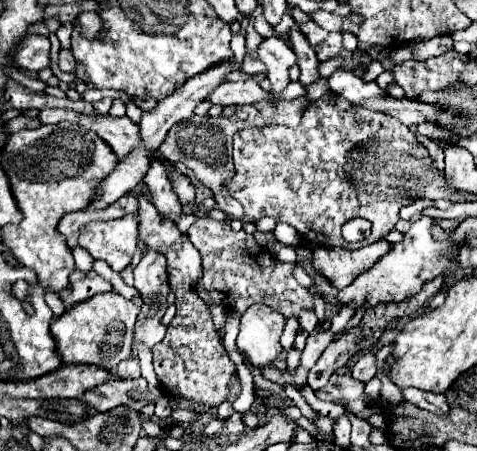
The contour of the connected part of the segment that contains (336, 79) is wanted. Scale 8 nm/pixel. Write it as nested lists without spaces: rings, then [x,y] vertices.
[[[335,70],[331,76],[329,76],[329,88],[333,92],[339,92],[345,100],[357,104],[357,102],[363,102],[363,100],[369,100],[369,98],[391,98],[387,94],[387,90],[383,90],[381,86],[377,86],[377,82],[365,82],[363,78],[355,76],[351,70]]]

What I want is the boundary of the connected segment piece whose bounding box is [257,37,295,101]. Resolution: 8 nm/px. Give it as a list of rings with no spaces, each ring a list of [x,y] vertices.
[[[277,37],[264,39],[257,50],[259,50],[259,54],[261,54],[259,60],[267,66],[267,78],[269,78],[269,82],[271,82],[271,93],[275,96],[272,101],[276,101],[279,92],[289,84],[289,68],[295,64],[295,54],[293,54],[293,50],[289,48],[287,42]]]

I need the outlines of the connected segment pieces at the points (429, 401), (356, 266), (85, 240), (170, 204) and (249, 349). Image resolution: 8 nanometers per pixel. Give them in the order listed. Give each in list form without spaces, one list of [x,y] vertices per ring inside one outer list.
[[[407,388],[401,390],[403,398],[423,410],[435,412],[435,414],[447,414],[449,406],[445,402],[445,394],[435,394],[435,392],[427,392],[427,390],[419,390],[419,388]]]
[[[385,238],[383,240],[379,240],[379,242],[375,242],[375,244],[369,244],[369,246],[365,246],[365,248],[359,248],[359,250],[345,250],[345,248],[325,248],[325,246],[311,246],[311,244],[307,244],[309,248],[311,248],[311,264],[313,264],[313,268],[317,270],[317,272],[321,272],[323,276],[327,276],[331,282],[333,282],[333,286],[335,288],[345,288],[345,286],[349,286],[359,274],[363,274],[363,270],[369,270],[369,266],[373,266],[375,262],[379,262],[379,258],[383,258],[383,254],[387,254],[387,250],[391,250],[391,242],[387,242]]]
[[[127,214],[119,220],[111,222],[89,222],[79,232],[79,244],[93,256],[107,260],[115,272],[125,270],[131,264],[131,258],[137,250],[137,238],[139,238],[139,222],[135,214]]]
[[[151,162],[151,168],[143,180],[151,192],[151,202],[159,210],[159,214],[175,222],[183,214],[183,208],[177,200],[177,194],[171,188],[165,166],[161,162]]]
[[[255,304],[241,316],[237,346],[245,352],[255,370],[271,366],[283,352],[279,342],[285,326],[283,314],[269,306]]]

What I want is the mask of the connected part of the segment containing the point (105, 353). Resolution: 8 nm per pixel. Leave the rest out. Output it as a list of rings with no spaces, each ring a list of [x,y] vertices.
[[[105,292],[75,304],[51,324],[51,334],[57,344],[57,354],[63,364],[95,364],[107,372],[115,370],[121,360],[131,358],[133,330],[137,314],[143,306],[139,296],[125,300],[121,294]]]

